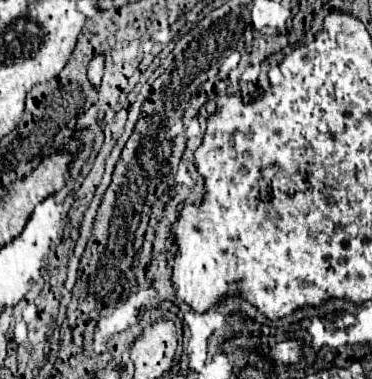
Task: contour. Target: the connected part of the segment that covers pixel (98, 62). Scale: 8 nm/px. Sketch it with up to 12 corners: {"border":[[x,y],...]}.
{"border":[[95,54],[87,64],[87,78],[93,88],[101,84],[105,56]]}

